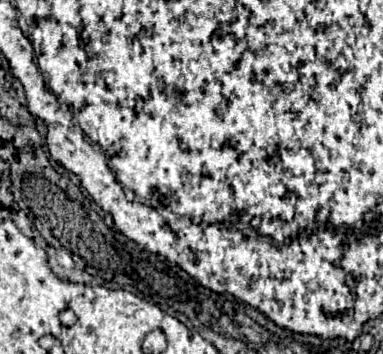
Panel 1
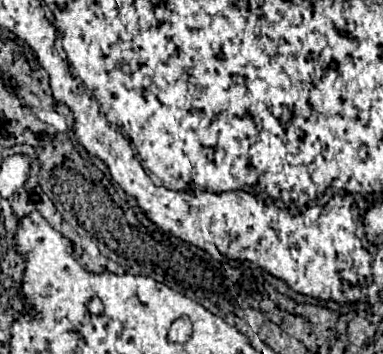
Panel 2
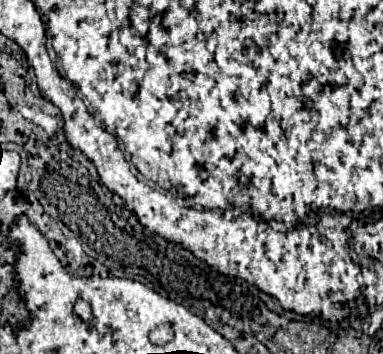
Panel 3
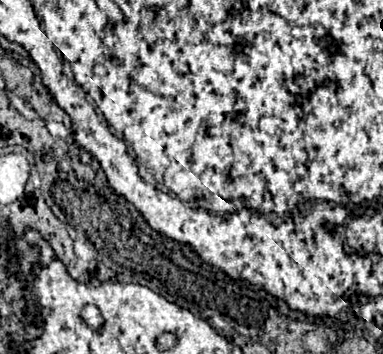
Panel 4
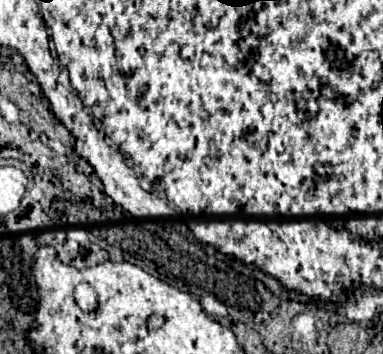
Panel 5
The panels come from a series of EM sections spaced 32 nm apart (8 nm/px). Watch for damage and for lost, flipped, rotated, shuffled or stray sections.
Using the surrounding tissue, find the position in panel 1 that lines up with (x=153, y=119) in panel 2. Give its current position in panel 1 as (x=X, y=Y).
(x=129, y=132)

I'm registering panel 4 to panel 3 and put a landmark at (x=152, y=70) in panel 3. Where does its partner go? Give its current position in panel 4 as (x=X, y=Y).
(x=145, y=65)

